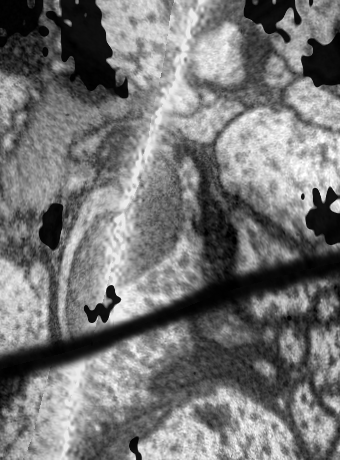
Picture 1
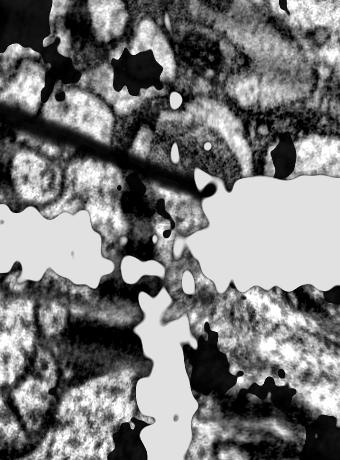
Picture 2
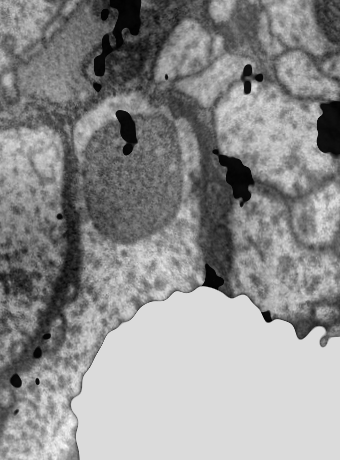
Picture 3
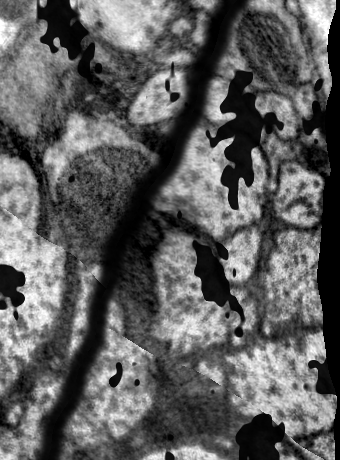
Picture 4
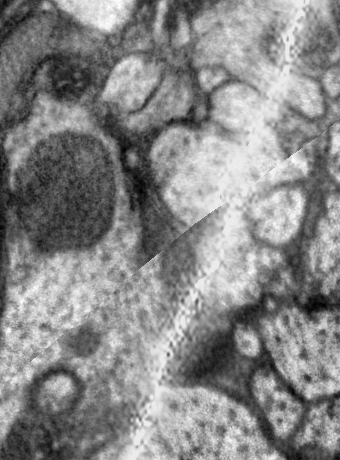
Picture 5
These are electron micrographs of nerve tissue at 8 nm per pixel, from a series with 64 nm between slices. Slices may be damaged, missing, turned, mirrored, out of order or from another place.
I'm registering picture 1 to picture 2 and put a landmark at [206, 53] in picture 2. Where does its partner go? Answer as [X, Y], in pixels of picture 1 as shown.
[114, 145]

